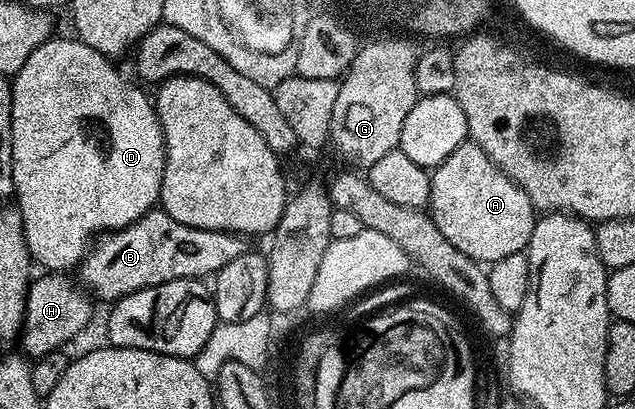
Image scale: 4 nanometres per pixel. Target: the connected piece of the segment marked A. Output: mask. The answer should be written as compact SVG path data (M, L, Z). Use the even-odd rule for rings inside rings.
M473 141L461 143L430 176L428 213L434 224L468 257L489 265L525 252L536 222L534 202Z

